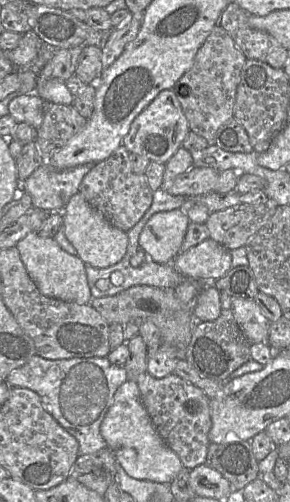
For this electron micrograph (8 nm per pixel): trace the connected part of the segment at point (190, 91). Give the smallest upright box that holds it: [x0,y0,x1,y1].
[172,24,246,145]

